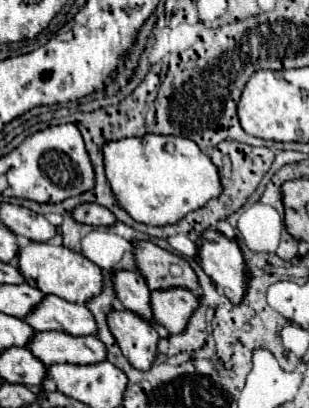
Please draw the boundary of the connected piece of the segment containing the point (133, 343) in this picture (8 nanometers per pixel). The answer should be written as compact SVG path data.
M110 311L108 325L130 365L148 371L158 353L156 329L132 311Z

